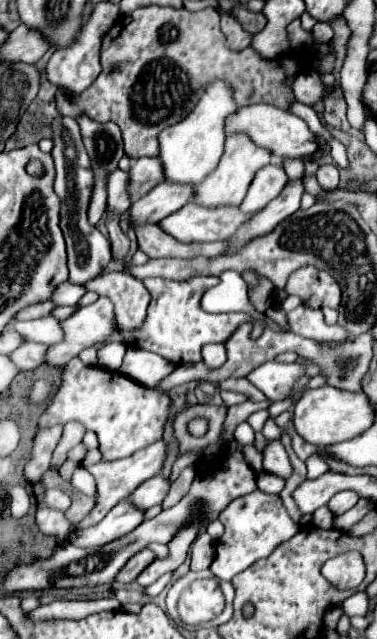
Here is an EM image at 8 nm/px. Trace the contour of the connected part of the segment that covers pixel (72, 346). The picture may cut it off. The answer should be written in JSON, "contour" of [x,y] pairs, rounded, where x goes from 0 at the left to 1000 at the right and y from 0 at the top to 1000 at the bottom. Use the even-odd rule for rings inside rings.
{"contour":[[[265,465],[233,480],[212,480],[186,499],[164,502],[170,534],[133,543],[122,568],[164,574],[218,546],[286,534],[308,518],[302,477],[286,465]]]}

